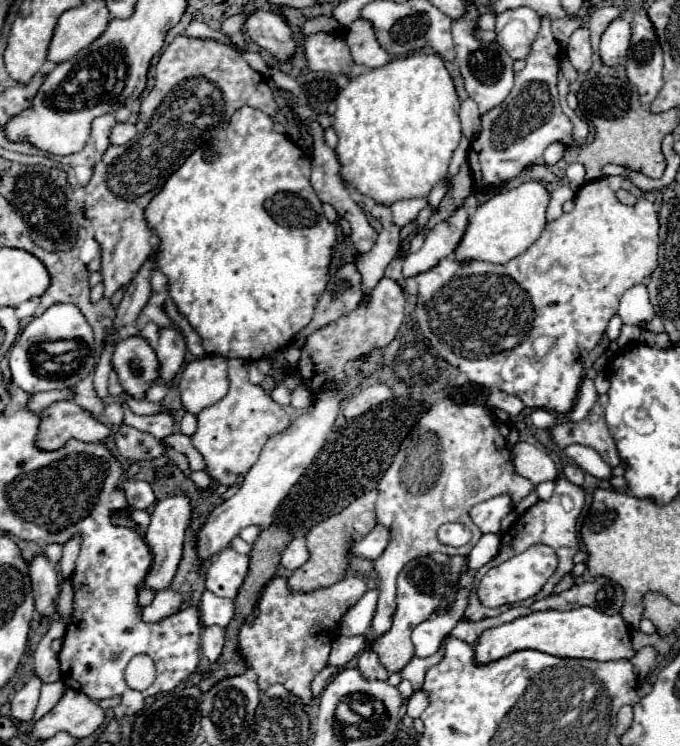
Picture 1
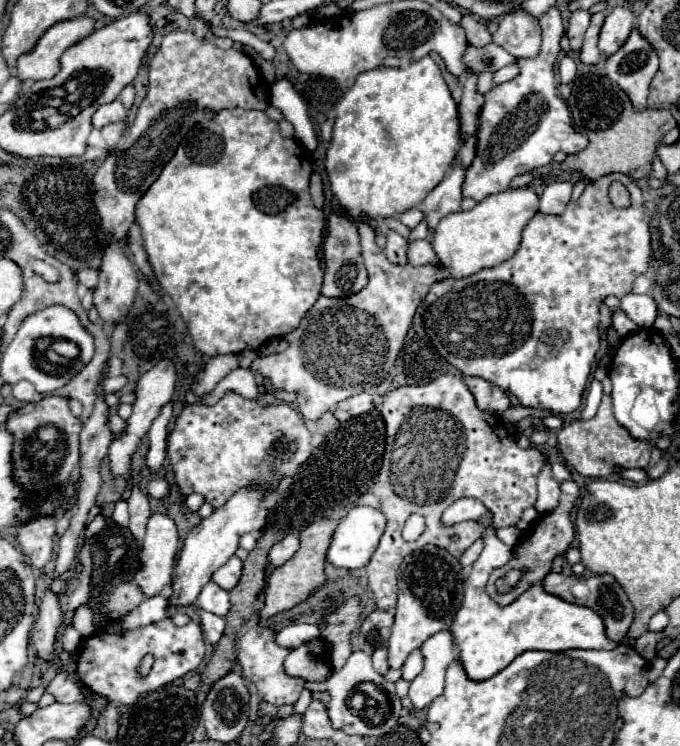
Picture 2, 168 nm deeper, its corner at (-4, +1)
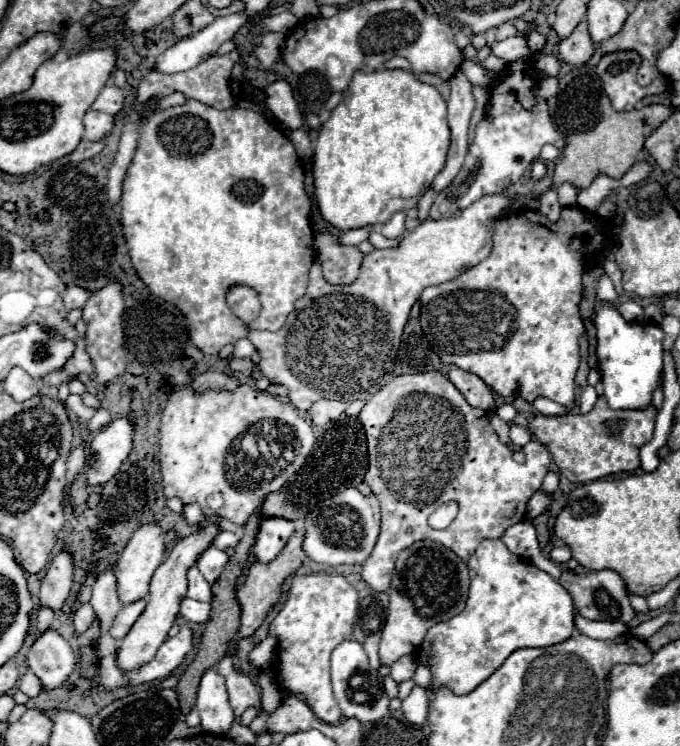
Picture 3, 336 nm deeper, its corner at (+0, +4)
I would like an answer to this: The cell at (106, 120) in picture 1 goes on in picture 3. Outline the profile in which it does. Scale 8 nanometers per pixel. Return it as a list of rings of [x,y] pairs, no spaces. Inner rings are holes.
[[[106,86],[100,96],[94,100],[92,104],[92,110],[98,110],[98,112],[106,112],[106,114],[118,114],[124,106],[124,90],[122,88],[116,88],[116,86]]]

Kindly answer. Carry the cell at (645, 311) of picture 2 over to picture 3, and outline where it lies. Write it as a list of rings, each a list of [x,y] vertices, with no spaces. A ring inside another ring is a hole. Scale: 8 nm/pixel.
[[[602,276],[598,280],[598,298],[602,302],[610,302],[610,304],[614,304],[616,298],[618,298],[616,296],[616,290],[614,290],[614,284],[612,284],[612,280],[608,276]]]

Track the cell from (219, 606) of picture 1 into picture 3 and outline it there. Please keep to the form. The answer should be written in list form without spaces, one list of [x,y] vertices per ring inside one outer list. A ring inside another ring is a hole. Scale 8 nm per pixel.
[[[196,568],[188,570],[188,598],[212,602],[212,586],[204,580],[204,576]]]

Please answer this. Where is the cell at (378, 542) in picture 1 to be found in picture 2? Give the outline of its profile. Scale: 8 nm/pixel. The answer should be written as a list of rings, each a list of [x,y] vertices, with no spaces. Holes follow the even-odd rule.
[[[366,505],[350,507],[332,533],[332,541],[330,541],[330,547],[326,553],[326,561],[338,569],[360,569],[360,567],[364,567],[368,563],[368,559],[374,555],[374,551],[380,543],[380,535],[384,533],[384,527],[386,527],[386,517],[380,509],[366,507]]]

